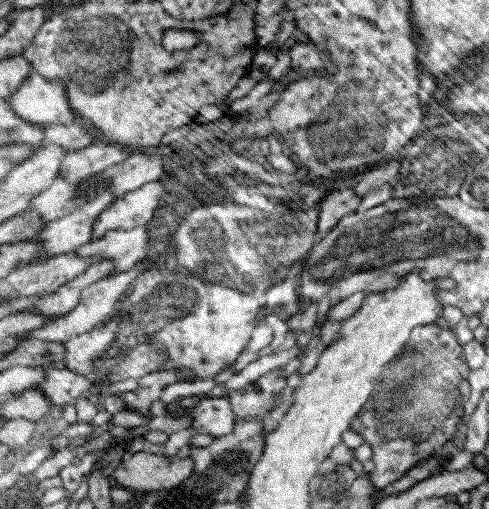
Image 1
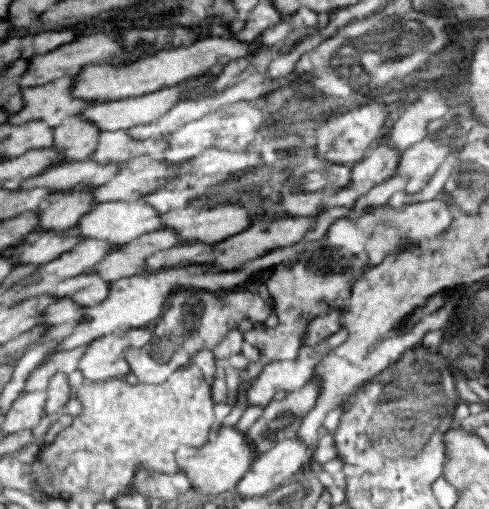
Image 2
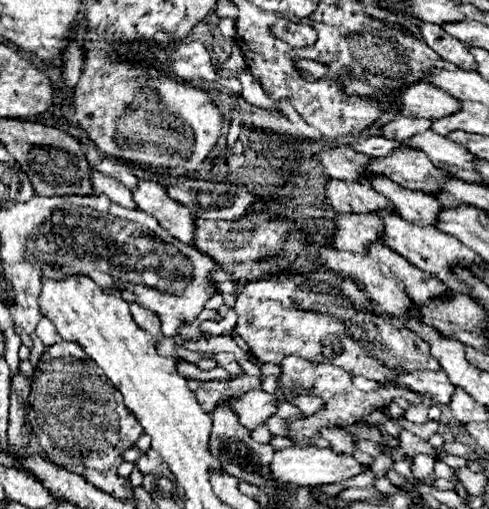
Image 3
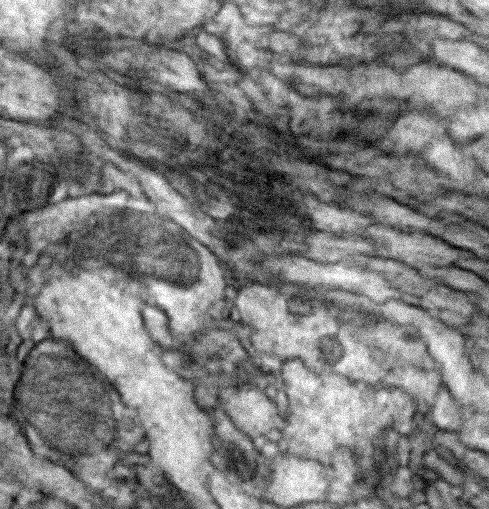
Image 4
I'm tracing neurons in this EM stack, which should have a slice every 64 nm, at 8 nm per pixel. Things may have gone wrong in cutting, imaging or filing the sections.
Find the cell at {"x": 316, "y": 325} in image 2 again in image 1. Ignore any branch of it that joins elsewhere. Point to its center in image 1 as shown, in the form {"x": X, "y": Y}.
{"x": 344, "y": 310}

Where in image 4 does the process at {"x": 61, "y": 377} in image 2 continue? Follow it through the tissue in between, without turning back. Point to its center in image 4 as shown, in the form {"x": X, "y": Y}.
{"x": 443, "y": 411}

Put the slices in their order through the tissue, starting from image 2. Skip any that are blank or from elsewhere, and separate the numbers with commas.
2, 4, 3, 1

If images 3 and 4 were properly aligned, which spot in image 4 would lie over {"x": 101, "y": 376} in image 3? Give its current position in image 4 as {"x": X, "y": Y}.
{"x": 94, "y": 373}

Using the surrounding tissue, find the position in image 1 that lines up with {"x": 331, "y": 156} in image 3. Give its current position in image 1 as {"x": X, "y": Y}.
{"x": 161, "y": 153}

